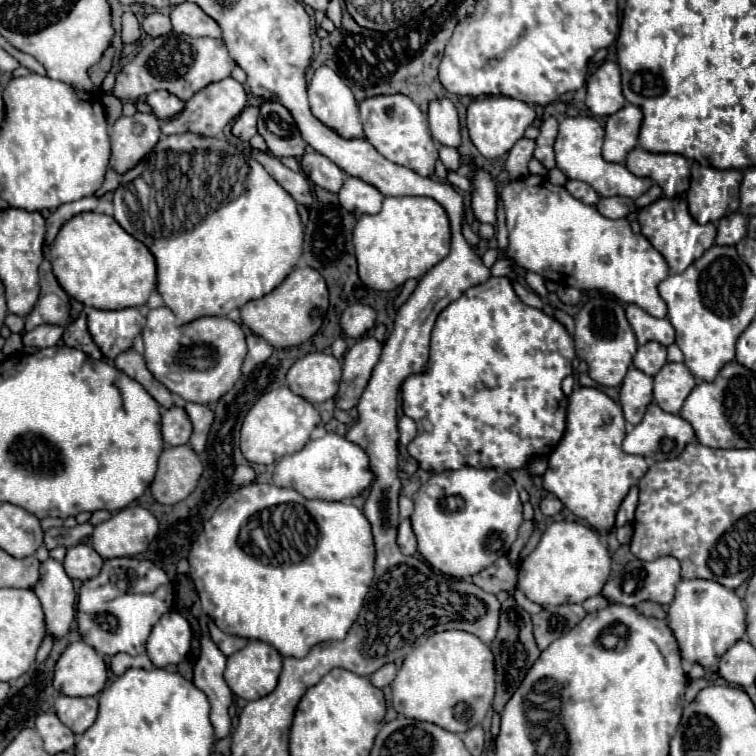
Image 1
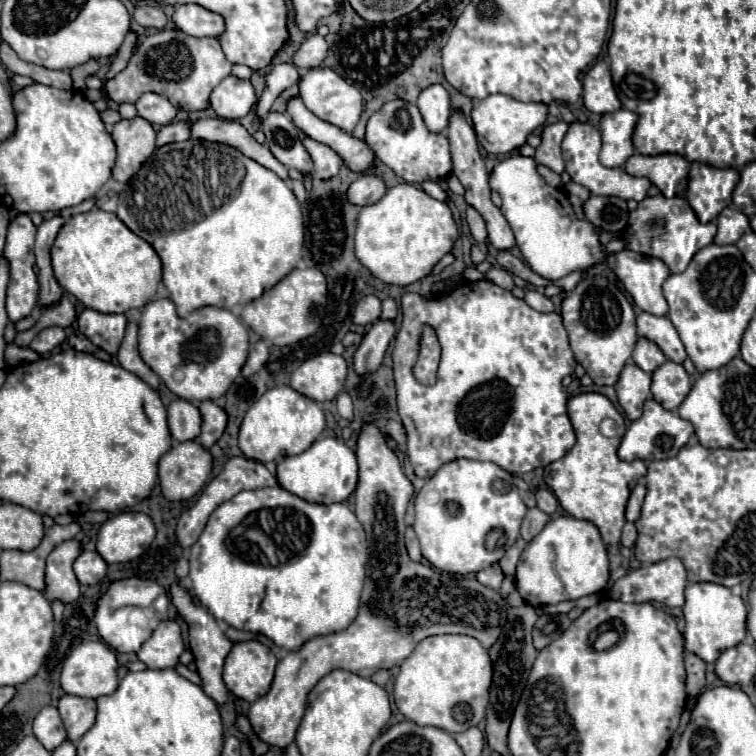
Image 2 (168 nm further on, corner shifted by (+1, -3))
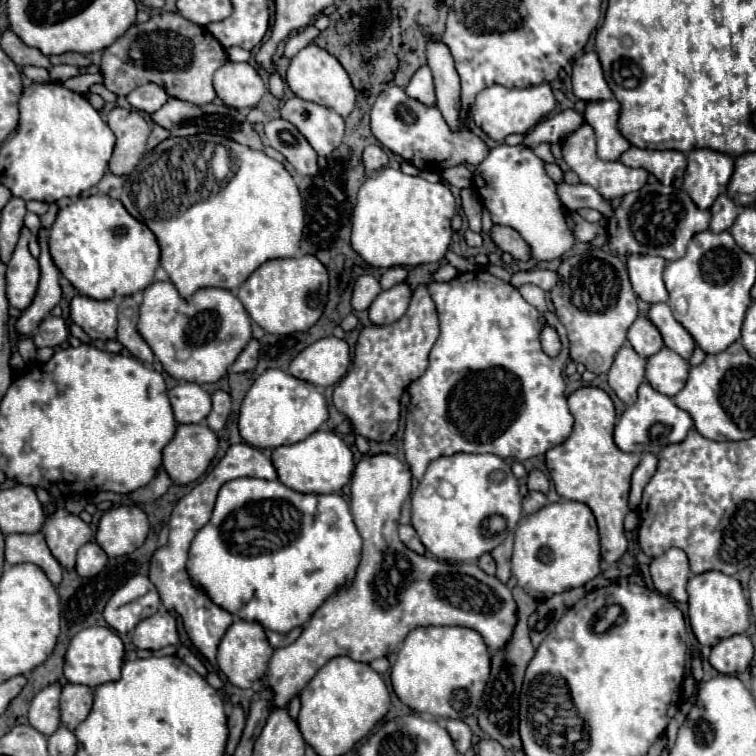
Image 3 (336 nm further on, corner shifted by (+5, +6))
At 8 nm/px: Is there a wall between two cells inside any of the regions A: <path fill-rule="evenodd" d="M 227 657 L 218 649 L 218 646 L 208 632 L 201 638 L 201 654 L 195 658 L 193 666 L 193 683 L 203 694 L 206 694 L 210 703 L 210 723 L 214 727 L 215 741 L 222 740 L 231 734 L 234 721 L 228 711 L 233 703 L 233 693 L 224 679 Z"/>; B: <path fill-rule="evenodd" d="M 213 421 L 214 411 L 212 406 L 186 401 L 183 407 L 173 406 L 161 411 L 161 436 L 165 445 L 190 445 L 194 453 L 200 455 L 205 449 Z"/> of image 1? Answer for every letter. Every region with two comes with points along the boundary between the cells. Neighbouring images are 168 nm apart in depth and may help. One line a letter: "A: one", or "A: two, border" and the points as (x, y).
A: one
B: two, border (183, 406), (192, 428), (187, 444)

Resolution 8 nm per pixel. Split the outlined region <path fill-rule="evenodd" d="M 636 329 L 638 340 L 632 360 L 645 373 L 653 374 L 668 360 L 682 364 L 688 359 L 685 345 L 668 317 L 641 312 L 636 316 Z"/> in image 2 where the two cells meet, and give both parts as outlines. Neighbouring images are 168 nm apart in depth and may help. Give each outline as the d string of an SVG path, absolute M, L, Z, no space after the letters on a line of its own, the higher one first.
M641 312L636 316L636 329L638 337L653 341L668 360L682 364L688 359L685 345L668 317Z
M638 337L637 344L633 350L632 360L645 373L653 374L653 371L668 361L665 354L658 345L649 341L646 337Z

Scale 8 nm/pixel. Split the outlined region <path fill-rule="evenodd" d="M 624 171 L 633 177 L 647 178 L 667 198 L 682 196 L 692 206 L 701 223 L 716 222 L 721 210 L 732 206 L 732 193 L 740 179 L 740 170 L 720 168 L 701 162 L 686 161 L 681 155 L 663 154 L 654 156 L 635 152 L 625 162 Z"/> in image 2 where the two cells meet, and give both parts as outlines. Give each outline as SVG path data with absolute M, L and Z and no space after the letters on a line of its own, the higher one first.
M635 152L625 162L624 171L633 177L649 179L667 198L685 197L690 164L681 155L645 156Z
M692 162L685 198L701 223L716 222L721 210L732 206L732 193L740 170Z

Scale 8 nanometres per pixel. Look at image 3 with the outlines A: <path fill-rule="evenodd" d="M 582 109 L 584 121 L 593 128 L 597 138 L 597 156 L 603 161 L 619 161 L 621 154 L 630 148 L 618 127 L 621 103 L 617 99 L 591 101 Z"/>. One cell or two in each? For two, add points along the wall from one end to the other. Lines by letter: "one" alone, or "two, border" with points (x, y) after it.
A: one

